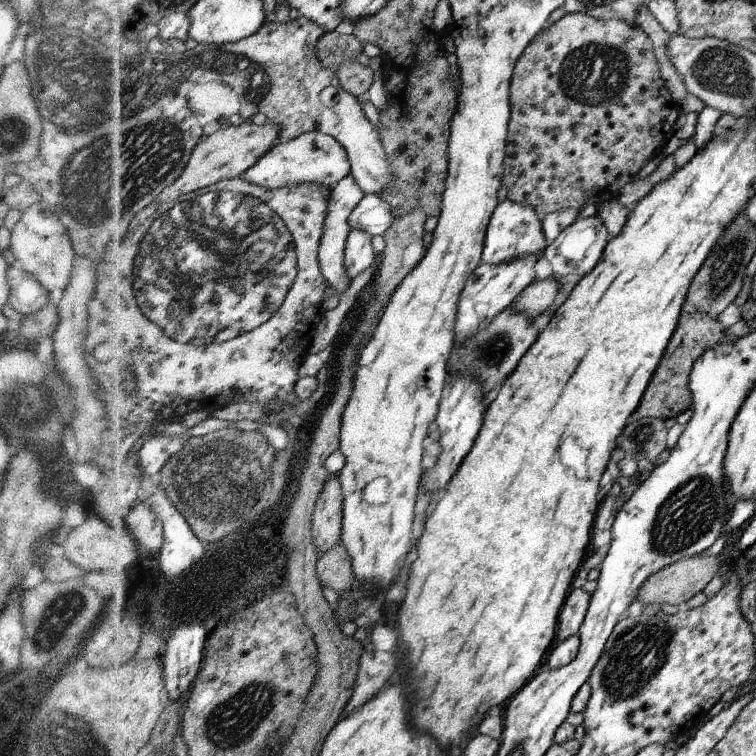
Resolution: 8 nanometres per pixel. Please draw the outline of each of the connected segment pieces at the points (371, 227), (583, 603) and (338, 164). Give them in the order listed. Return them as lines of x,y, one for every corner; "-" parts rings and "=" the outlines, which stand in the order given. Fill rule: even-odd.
366,193
358,208
352,212
350,224
352,228
376,236
387,232
394,219
390,204
381,195
=
581,583
572,589
560,615
559,631
556,632
558,642
566,640
569,636
579,634
580,627
586,618
590,600
592,600
591,594
582,589
=
314,131
296,140
276,145
260,162
247,172
247,180
264,188
281,189
293,184
322,184
335,189
353,172
348,149
335,136

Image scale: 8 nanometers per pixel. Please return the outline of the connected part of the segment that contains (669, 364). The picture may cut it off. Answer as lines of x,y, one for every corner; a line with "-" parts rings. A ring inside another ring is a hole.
684,311
684,314
680,316
680,322
678,322
674,334
672,334
672,340
664,351
664,356
662,356
658,368
652,375
650,384
642,395
638,408
632,413
633,420
648,417
660,420
677,418
681,412
684,412
692,404
692,395
688,384
696,358
702,356
704,350
710,348
710,346
716,346
720,342
734,342
734,340
735,337
726,334
726,327
719,323
717,319
698,311
694,313

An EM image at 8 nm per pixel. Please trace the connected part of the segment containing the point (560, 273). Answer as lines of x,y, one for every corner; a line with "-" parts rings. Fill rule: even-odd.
597,214
580,218
573,222
552,244
543,251
543,257
550,262
553,275
557,280
564,276
586,276
602,256
611,236

